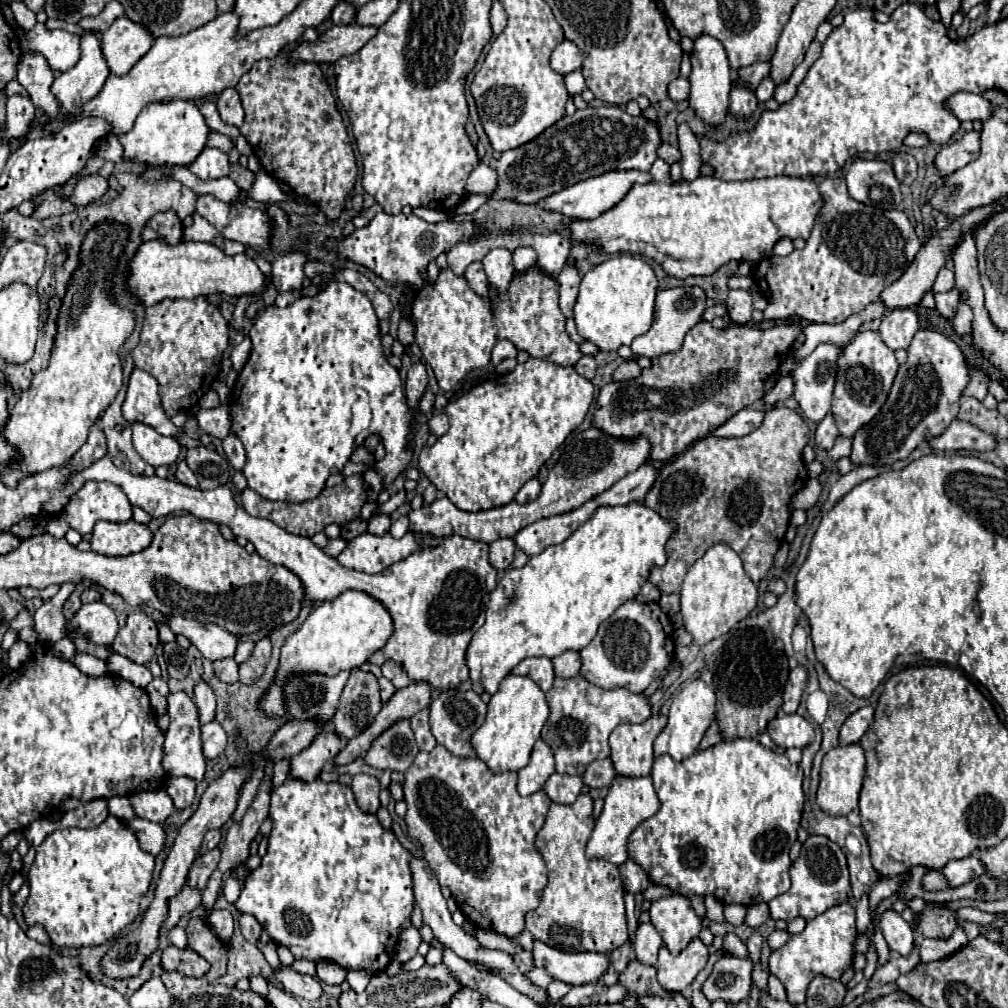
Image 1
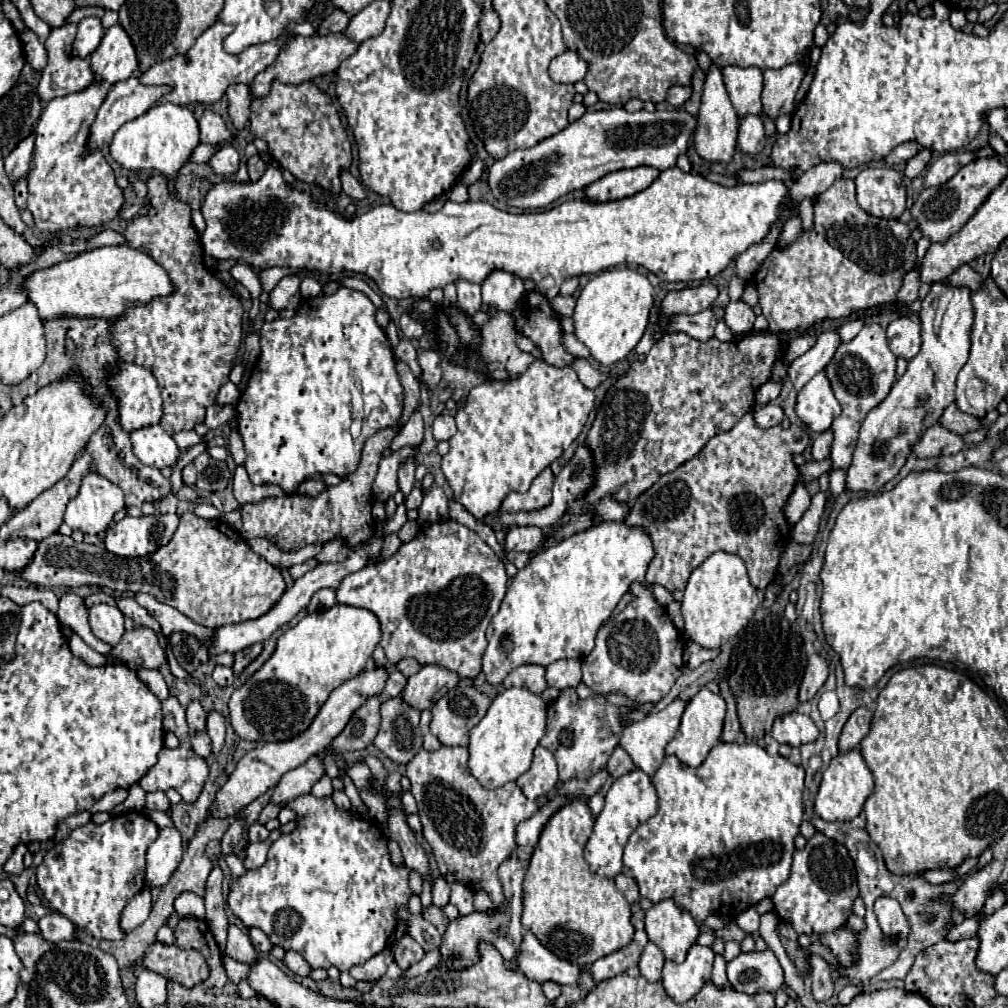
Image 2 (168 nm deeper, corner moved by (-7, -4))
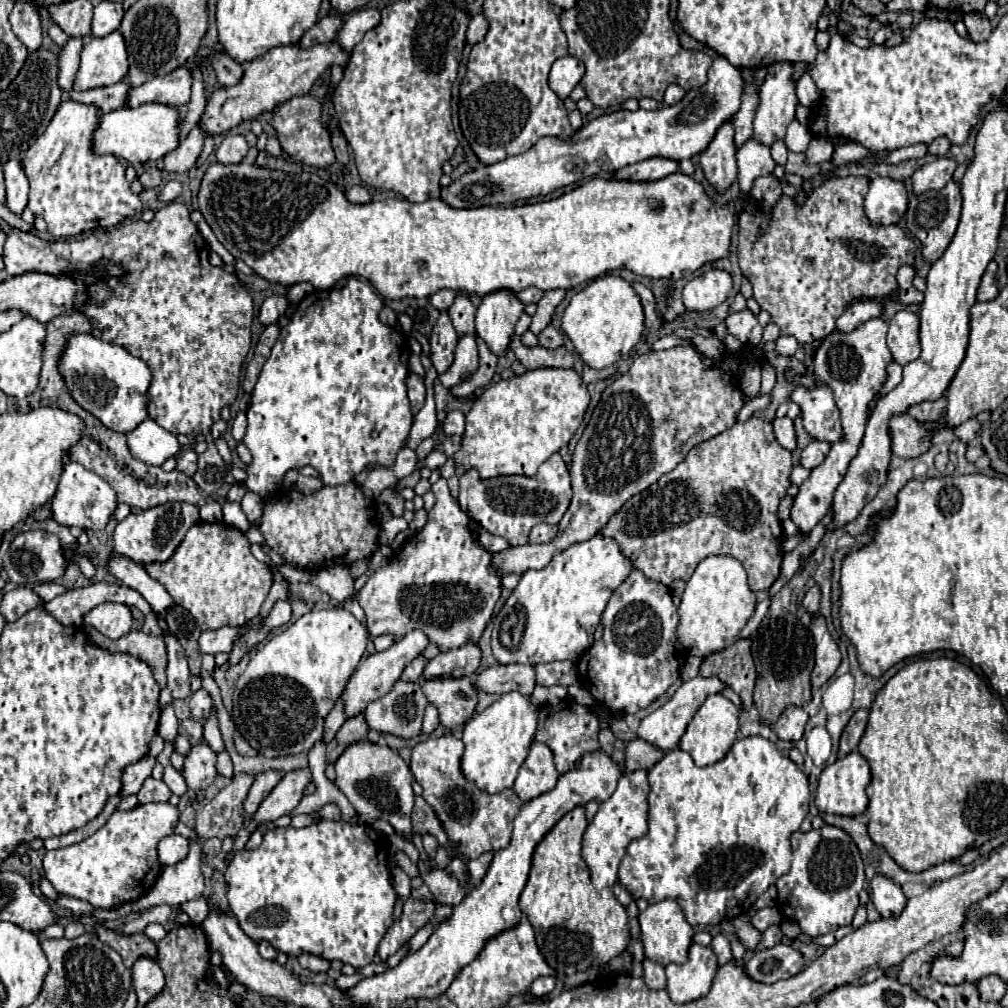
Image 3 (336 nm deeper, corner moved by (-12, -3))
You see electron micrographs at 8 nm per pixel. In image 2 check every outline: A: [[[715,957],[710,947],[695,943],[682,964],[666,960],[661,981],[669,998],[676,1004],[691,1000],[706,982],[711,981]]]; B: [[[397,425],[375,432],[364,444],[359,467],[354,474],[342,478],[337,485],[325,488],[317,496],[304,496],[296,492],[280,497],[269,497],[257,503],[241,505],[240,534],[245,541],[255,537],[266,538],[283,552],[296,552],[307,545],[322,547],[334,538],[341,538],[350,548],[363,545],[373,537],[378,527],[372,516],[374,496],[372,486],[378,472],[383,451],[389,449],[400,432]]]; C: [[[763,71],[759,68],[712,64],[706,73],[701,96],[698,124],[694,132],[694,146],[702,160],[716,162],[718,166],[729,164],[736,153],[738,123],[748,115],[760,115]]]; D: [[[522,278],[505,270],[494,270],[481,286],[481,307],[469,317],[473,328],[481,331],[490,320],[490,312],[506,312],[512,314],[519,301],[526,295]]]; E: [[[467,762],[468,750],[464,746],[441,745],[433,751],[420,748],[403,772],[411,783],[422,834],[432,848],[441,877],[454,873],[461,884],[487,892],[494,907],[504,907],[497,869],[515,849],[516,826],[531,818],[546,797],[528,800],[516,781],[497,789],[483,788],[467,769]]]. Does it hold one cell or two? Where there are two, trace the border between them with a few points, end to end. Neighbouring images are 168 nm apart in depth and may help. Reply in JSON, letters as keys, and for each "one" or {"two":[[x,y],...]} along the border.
{"A":"one","B":"one","C":{"two":[[720,67],[724,88],[739,121]]},"D":"one","E":"one"}

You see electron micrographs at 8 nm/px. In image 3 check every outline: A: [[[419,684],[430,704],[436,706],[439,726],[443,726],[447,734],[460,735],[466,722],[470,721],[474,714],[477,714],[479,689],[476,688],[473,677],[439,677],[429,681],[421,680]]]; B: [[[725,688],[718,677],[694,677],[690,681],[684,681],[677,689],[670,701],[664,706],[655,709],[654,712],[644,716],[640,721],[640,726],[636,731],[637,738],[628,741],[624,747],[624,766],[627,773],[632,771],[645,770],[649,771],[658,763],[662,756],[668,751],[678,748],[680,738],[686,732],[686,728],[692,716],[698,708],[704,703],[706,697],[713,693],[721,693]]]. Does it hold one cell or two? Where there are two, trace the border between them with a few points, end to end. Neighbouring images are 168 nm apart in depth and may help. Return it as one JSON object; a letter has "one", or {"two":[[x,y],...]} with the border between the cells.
{"A":"one","B":{"two":[[637,738],[639,737],[649,742],[664,753]]}}

